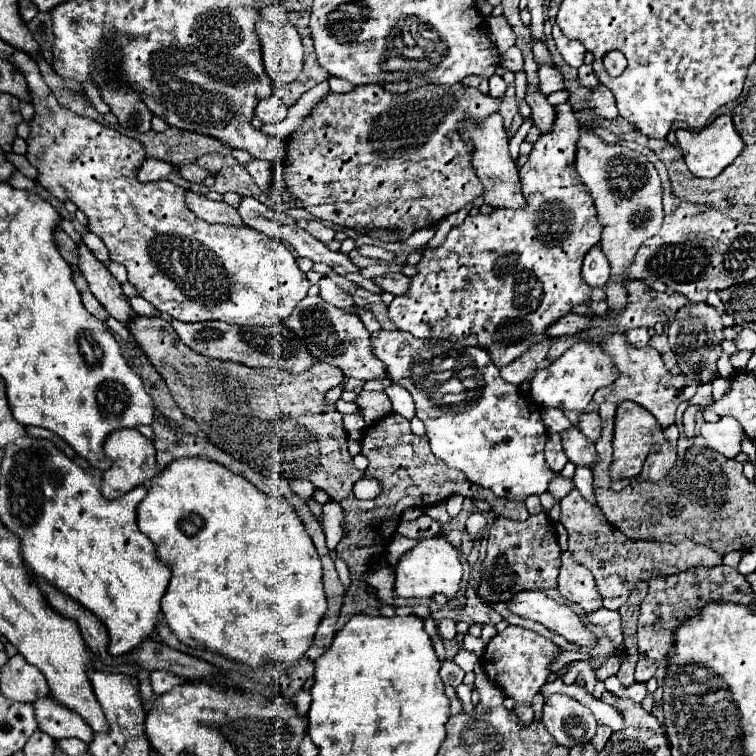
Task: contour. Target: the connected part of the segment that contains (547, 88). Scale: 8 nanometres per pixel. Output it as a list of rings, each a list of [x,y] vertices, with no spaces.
[[[540,64],[538,76],[540,76],[540,92],[544,92],[546,96],[564,88],[564,76],[554,64]]]

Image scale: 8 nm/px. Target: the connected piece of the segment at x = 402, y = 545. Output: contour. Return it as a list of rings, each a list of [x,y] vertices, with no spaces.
[[[394,534],[394,540],[392,540],[390,546],[388,546],[388,556],[386,556],[388,564],[390,564],[390,566],[396,566],[398,560],[400,560],[400,556],[402,556],[404,552],[410,552],[414,546],[416,546],[414,540],[408,540],[408,538],[400,536],[400,534]]]

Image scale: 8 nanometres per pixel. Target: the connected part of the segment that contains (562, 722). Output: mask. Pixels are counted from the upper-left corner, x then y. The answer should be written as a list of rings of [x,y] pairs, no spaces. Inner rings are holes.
[[[554,694],[546,698],[542,722],[546,724],[546,730],[556,738],[556,742],[568,748],[574,748],[580,742],[590,742],[596,734],[594,714],[576,698],[566,694]],[[572,728],[580,728],[582,736],[572,736]]]

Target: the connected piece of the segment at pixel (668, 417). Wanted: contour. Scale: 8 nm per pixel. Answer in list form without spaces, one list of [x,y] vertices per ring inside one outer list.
[[[622,332],[606,334],[602,340],[604,340],[604,352],[608,352],[612,356],[616,368],[620,370],[620,378],[614,384],[610,384],[608,388],[600,388],[594,396],[594,402],[596,404],[602,404],[602,402],[620,404],[624,400],[632,400],[632,402],[644,406],[656,418],[656,422],[660,424],[662,430],[672,426],[676,422],[678,404],[692,398],[694,392],[698,390],[698,384],[694,380],[686,378],[684,374],[676,374],[676,376],[670,374],[664,368],[664,362],[654,348],[650,348],[650,346],[634,348],[626,342]]]

